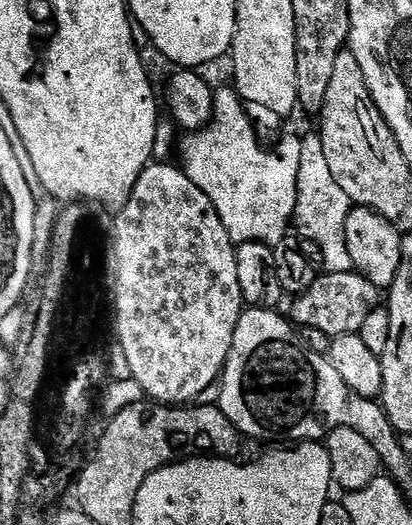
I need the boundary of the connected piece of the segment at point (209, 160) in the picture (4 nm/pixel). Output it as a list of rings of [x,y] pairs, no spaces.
[[[233,86],[218,87],[214,92],[214,118],[210,120],[210,124],[199,131],[191,131],[185,136],[186,140],[181,140],[180,151],[182,147],[182,160],[180,166],[185,171],[186,176],[196,185],[196,189],[200,189],[200,193],[204,193],[204,197],[208,197],[208,201],[212,201],[212,205],[216,209],[216,213],[220,213],[220,221],[224,221],[224,229],[228,229],[228,237],[236,245],[239,243],[269,243],[271,245],[279,243],[281,239],[287,238],[288,232],[291,230],[294,222],[294,210],[296,209],[296,197],[298,196],[298,178],[300,177],[300,157],[302,156],[302,139],[299,136],[286,135],[282,139],[282,144],[275,151],[265,151],[262,143],[258,140],[258,135],[254,132],[254,123],[250,120],[247,104],[242,102],[242,98]]]

